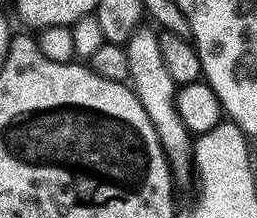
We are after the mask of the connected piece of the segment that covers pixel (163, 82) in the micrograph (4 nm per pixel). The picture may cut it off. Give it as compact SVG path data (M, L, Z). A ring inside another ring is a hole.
M140 28L125 43L129 56L129 85L134 90L137 100L141 100L141 108L149 116L153 128L157 128L157 136L161 140L161 148L176 179L190 175L193 170L193 135L185 128L181 116L177 112L175 96L177 87L173 76L169 76L169 67L161 56L159 35L154 29Z

